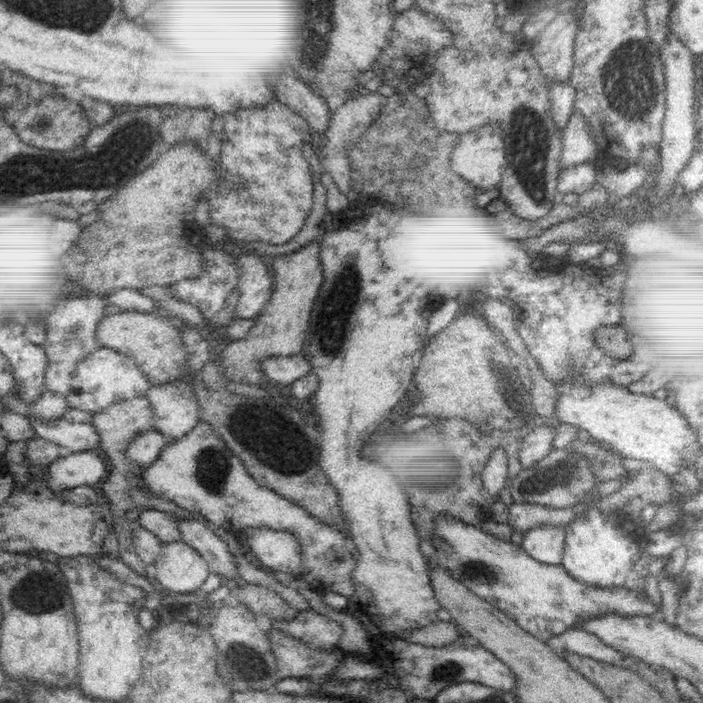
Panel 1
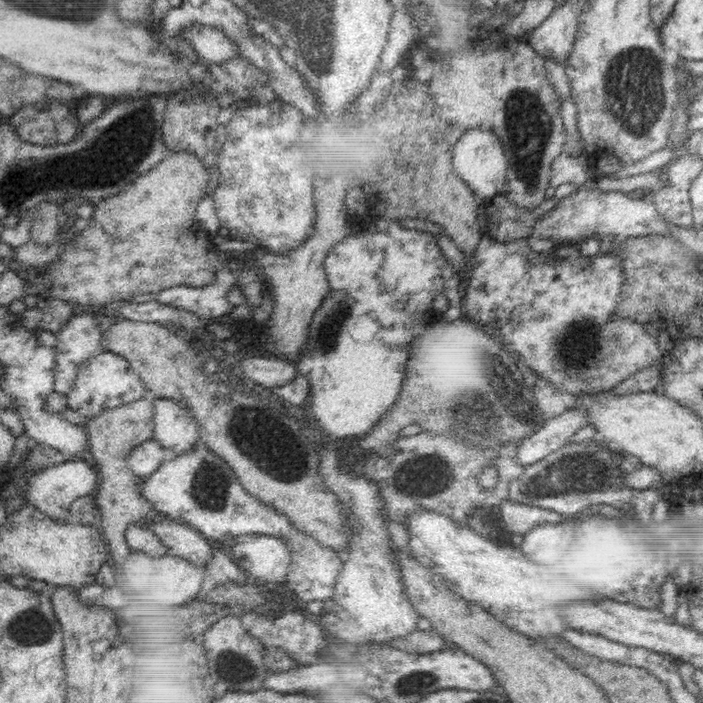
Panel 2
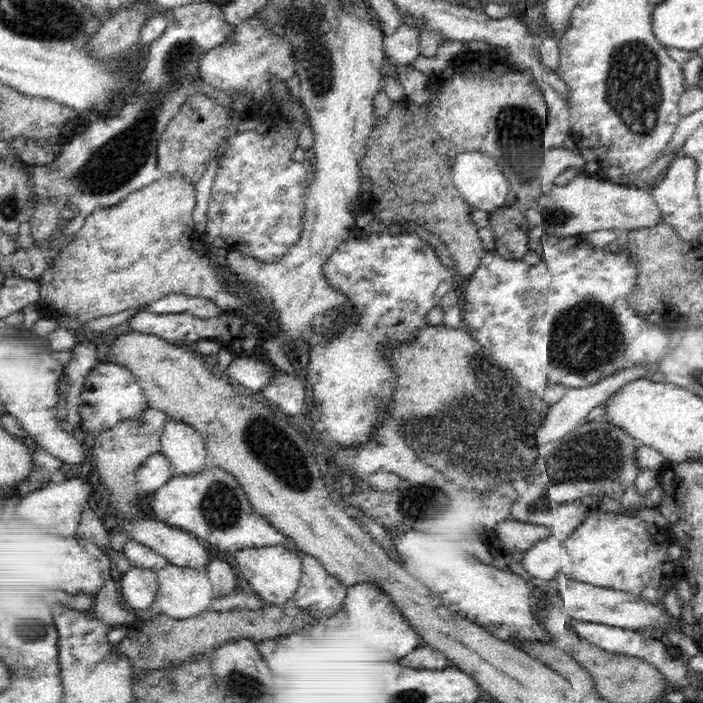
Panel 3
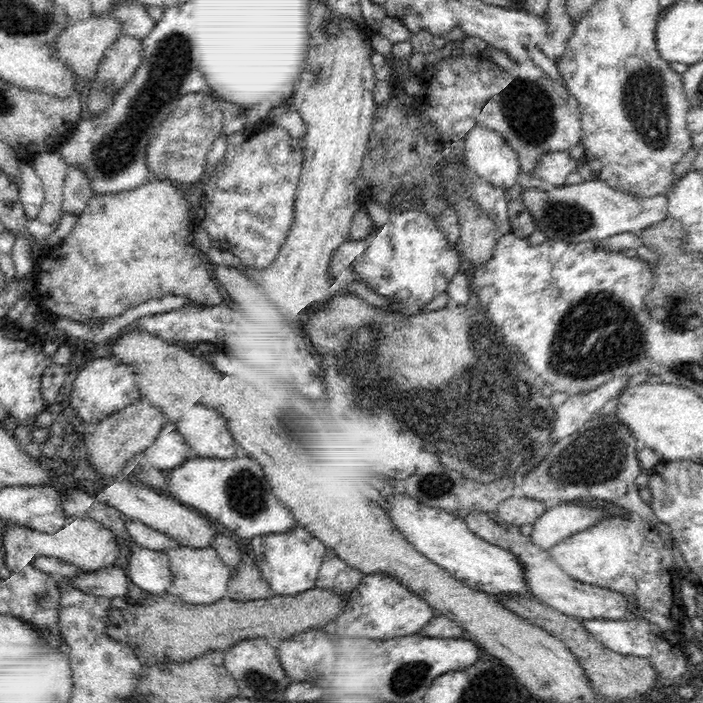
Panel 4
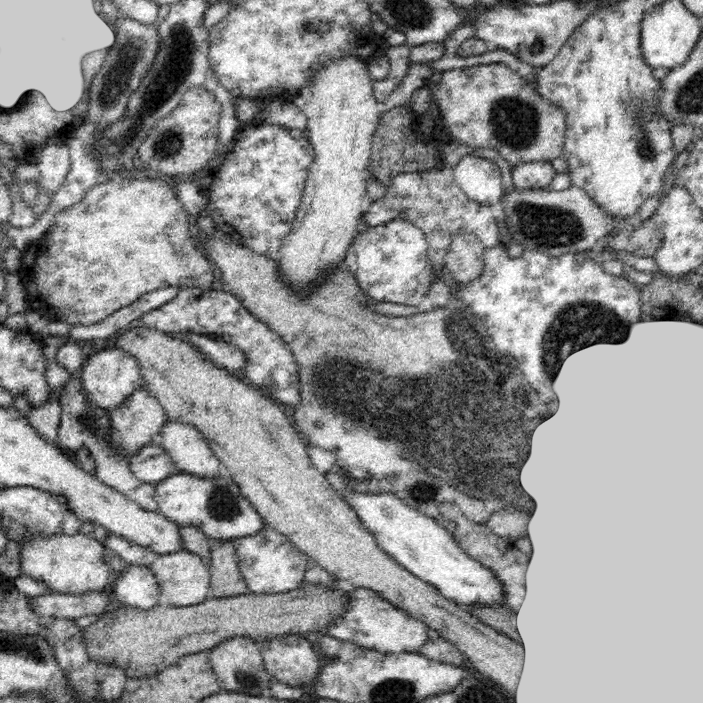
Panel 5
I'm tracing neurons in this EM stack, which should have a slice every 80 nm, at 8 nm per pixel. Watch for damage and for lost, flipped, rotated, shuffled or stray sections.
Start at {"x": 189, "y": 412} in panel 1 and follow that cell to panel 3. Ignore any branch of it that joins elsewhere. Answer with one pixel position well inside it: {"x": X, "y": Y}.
{"x": 185, "y": 448}

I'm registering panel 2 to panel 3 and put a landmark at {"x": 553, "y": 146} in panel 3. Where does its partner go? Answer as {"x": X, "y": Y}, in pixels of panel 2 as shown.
{"x": 553, "y": 157}

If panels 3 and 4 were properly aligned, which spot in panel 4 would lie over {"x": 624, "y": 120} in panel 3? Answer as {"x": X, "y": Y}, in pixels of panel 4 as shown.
{"x": 636, "y": 129}

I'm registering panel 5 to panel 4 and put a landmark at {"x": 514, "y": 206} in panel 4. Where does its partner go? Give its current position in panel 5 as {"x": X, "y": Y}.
{"x": 500, "y": 218}

